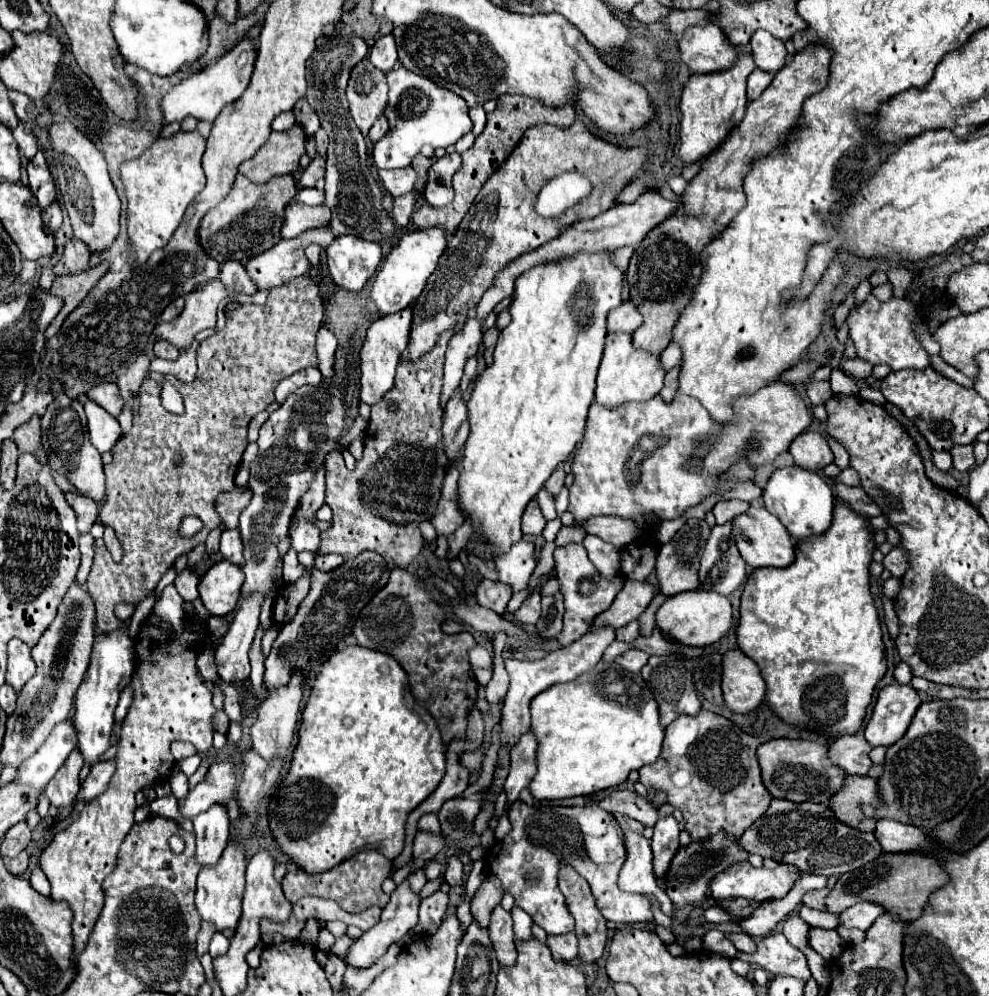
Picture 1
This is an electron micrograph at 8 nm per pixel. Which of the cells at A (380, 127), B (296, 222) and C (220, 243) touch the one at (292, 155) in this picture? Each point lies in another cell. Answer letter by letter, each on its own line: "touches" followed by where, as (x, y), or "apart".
A: apart
B: apart
C: touches (263, 182)

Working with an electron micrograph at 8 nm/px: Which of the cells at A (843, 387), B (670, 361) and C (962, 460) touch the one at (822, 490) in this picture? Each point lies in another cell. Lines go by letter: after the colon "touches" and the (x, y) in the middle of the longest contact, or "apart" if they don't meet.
A: apart
B: apart
C: apart

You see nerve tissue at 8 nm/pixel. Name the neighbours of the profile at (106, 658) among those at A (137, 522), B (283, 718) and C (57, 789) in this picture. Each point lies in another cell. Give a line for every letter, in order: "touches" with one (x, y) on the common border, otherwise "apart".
A: touches (114, 629)
B: apart
C: touches (81, 754)

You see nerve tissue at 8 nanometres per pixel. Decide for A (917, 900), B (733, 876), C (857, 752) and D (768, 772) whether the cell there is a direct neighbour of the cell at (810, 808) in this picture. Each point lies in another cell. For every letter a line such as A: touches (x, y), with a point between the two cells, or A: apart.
A: touches (861, 866)
B: touches (793, 865)
C: apart
D: touches (800, 802)

